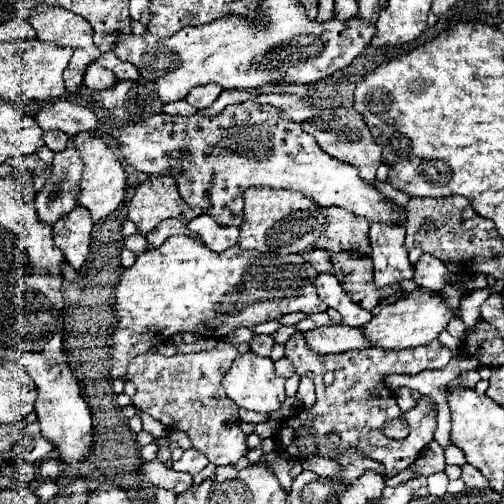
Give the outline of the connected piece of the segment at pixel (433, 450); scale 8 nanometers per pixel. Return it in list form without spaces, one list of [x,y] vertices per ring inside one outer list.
[[[433,440],[427,450],[415,460],[413,466],[405,468],[403,472],[399,472],[399,476],[387,478],[385,484],[387,486],[399,486],[401,482],[415,478],[415,476],[431,476],[433,472],[441,472],[445,470],[445,458],[443,458],[443,448],[437,444],[437,440]]]

